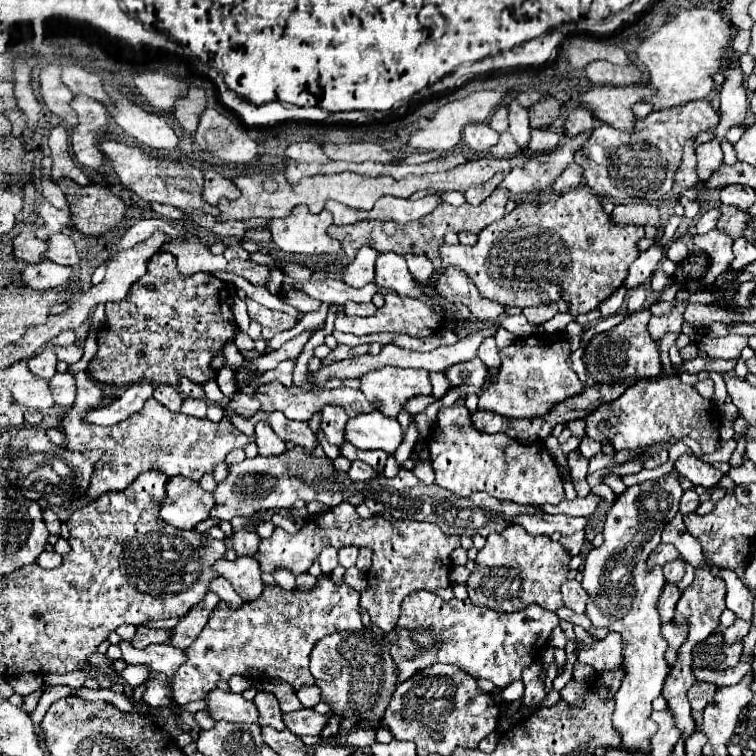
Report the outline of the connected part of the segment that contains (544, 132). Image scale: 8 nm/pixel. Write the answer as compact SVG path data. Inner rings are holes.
M532 129L532 139L528 149L532 153L548 153L554 147L558 147L558 133L550 131L550 129Z

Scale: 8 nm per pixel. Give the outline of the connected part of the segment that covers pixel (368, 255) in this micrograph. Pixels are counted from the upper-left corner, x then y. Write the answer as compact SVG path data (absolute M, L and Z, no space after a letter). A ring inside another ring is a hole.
M362 247L354 261L350 261L344 271L340 273L342 275L342 281L350 287L364 287L366 283L372 283L374 281L374 261L378 257L378 251L374 251L372 247Z

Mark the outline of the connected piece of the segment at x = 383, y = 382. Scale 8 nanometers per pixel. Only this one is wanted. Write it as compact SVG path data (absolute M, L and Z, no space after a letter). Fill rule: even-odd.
M382 367L376 371L370 371L368 375L362 375L362 385L360 391L366 395L368 401L374 401L376 397L380 399L382 407L380 411L388 417L396 417L406 403L406 399L414 395L432 395L432 383L430 383L430 373L420 371L420 369L402 369L402 367Z

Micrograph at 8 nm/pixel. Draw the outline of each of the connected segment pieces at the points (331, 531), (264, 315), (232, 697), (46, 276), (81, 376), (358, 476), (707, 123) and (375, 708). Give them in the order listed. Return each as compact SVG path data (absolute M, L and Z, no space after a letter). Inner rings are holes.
M346 501L334 508L328 509L322 515L310 517L306 525L298 533L286 533L284 529L276 527L272 537L260 541L260 549L254 555L260 563L260 569L266 573L272 573L278 567L290 569L294 575L308 571L312 561L318 557L326 546L336 549L344 545L358 545L358 547L370 547L374 551L372 567L366 573L368 589L366 593L360 593L360 599L366 595L368 603L368 615L374 625L384 629L384 633L392 631L398 623L400 615L400 603L402 599L416 589L428 589L436 593L442 599L452 599L452 551L460 547L458 537L444 537L440 527L434 523L416 523L416 521L389 521L385 519L363 519L356 513L356 507Z
M246 299L246 303L248 303L248 315L250 315L250 319L258 321L262 325L262 337L264 337L266 343L276 333L280 333L284 329L292 329L298 323L296 319L290 319L290 317L284 319L284 315L280 311L272 311L268 307L262 307L262 305L258 305L252 299Z
M214 689L212 693L208 693L206 701L208 701L208 711L216 721L224 719L230 723L256 723L258 725L256 705L252 701L246 701L238 693Z
M44 259L38 265L28 265L22 271L22 279L32 289L50 289L50 287L62 287L72 277L74 267L56 265L48 259Z
M78 371L76 375L76 387L78 397L76 403L66 411L66 415L60 421L60 433L66 437L66 449L68 451L88 451L88 449L102 449L104 455L100 461L96 461L88 493L84 495L86 501L98 499L104 493L110 491L124 491L130 487L136 477L144 471L158 469L166 477L184 475L188 479L200 481L204 475L212 475L214 465L222 463L226 455L232 449L244 447L252 441L252 437L246 437L240 429L236 429L226 417L218 423L210 419L198 419L184 413L174 413L160 405L156 399L148 399L144 407L136 413L132 413L128 419L102 427L86 421L86 415L94 411L96 407L108 405L112 399L90 379L86 371Z
M352 461L352 467L350 467L348 475L352 479L356 479L356 481L364 481L364 479L368 481L368 479L380 477L380 473L378 471L372 471L372 467L368 467L368 463L364 463L364 461Z
M708 99L692 101L682 107L674 107L670 111L652 111L646 119L636 121L636 129L632 133L620 131L616 127L608 127L608 123L600 125L592 131L590 139L584 143L582 149L576 151L574 161L584 169L586 185L602 199L612 199L612 203L652 203L664 197L674 185L674 173L682 161L682 149L688 139L696 137L702 131L714 131L720 121L718 111L710 105Z
M370 629L332 633L314 645L310 653L310 671L322 691L324 703L332 707L334 715L344 715L344 731L328 741L356 749L368 749L376 743L376 731L384 725L384 711L396 687L396 665L388 655L384 639ZM362 721L370 725L356 727L356 723Z

